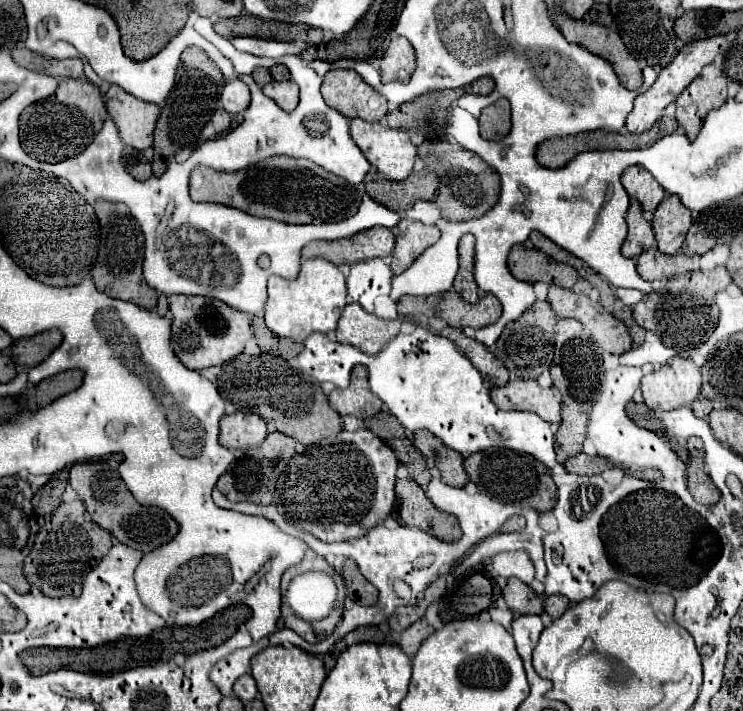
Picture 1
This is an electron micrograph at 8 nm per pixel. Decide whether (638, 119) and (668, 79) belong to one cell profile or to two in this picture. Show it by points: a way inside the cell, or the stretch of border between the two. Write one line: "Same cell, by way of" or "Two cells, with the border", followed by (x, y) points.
Same cell, by way of (650, 98)

